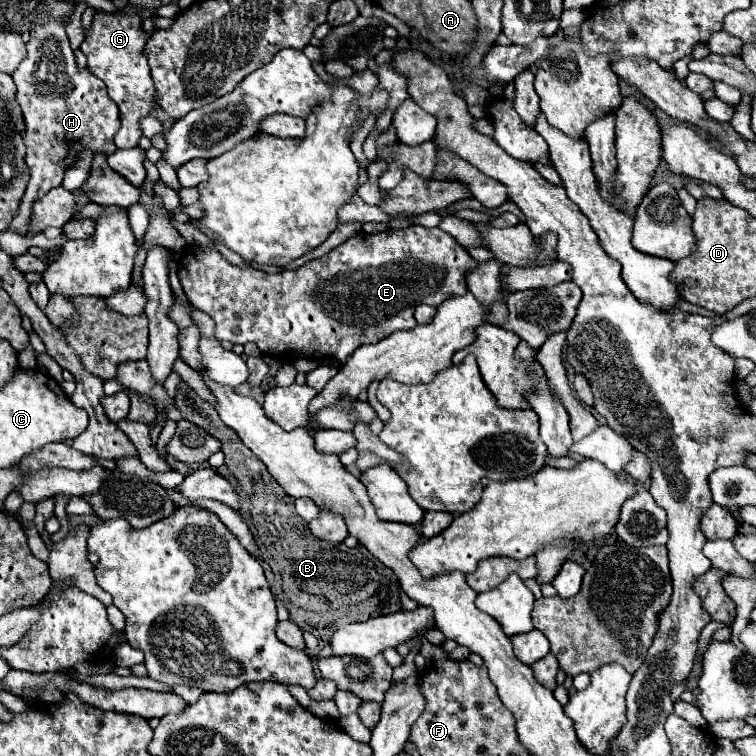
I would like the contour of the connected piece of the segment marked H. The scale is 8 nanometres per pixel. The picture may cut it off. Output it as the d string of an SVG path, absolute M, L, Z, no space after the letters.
M49 20L49 24L33 28L31 40L27 42L27 58L13 74L13 80L17 84L17 102L25 118L25 162L31 180L21 200L19 214L9 228L25 234L33 202L61 184L65 170L77 164L81 152L91 150L93 154L109 156L117 150L113 136L119 130L119 108L109 100L103 80L93 76L87 68L77 68L63 22Z

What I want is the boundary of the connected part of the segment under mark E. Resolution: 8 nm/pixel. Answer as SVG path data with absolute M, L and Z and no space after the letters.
M413 224L381 234L357 232L323 258L311 260L297 270L285 270L279 274L267 274L255 268L239 268L229 264L215 246L189 244L181 252L177 274L181 272L181 286L189 302L215 320L217 340L227 340L231 344L255 342L263 354L283 362L293 361L293 356L329 356L345 364L349 354L359 346L375 344L397 330L411 330L415 326L415 304L423 302L437 308L443 300L465 294L465 276L473 268L477 268L477 262L463 246L455 242L453 236L441 228Z

